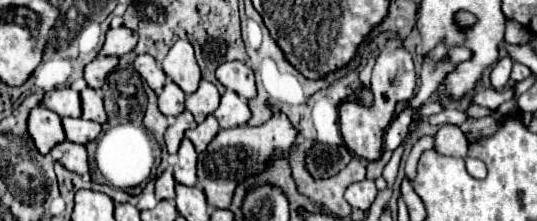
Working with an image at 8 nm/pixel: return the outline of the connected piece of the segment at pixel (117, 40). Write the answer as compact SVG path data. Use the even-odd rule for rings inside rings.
M118 27L118 29L108 29L106 33L106 41L102 47L102 55L116 55L122 57L130 51L134 51L138 43L138 33L134 33L128 27Z

